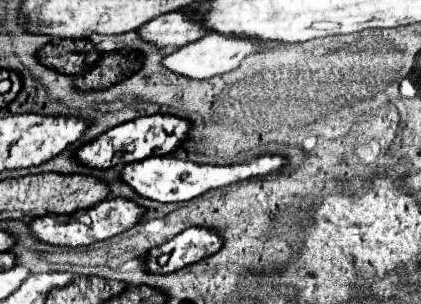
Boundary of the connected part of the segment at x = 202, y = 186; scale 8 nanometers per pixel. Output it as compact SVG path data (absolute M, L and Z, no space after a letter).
M152 156L140 162L130 162L120 168L120 180L126 182L136 194L142 198L158 200L158 202L188 202L208 190L224 188L228 184L248 180L250 176L266 176L270 172L282 170L286 160L282 156L258 156L246 164L238 166L210 166L210 164L194 164L170 156Z

